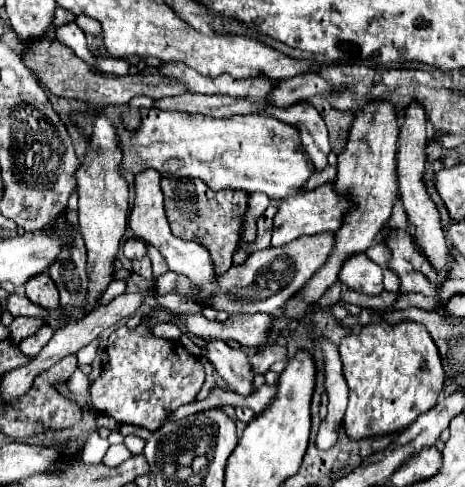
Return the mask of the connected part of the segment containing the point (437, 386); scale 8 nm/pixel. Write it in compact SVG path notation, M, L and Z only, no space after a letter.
M377 321L371 325L363 325L357 335L349 333L341 339L339 351L343 361L343 375L349 385L349 405L343 425L351 439L359 441L363 437L403 431L421 413L435 407L437 395L445 383L445 371L441 365L439 349L431 339L429 331L425 331L425 325L413 321L401 321L397 325L391 325L387 321Z

